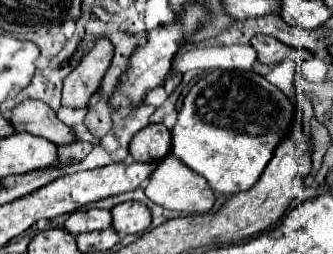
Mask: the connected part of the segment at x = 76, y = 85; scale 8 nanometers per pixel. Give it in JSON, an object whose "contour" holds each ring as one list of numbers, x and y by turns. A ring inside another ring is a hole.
{"contour":[[100,39,96,47,82,57,78,67,64,79,62,105,72,109,88,107,90,97,100,87,100,81,110,65,112,45,106,39]]}

